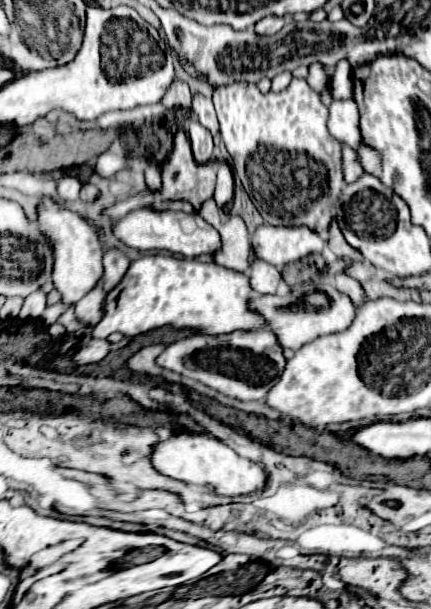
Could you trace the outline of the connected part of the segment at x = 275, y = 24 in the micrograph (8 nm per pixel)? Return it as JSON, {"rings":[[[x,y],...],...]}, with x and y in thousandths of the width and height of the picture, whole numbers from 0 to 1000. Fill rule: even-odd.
{"rings":[[[617,26],[617,30],[608,30],[608,33],[594,39],[594,56],[603,56],[603,59],[631,59],[631,56],[640,56],[645,49],[654,49],[659,39],[664,39],[664,36],[659,36],[659,30],[650,30],[650,26]]]}

